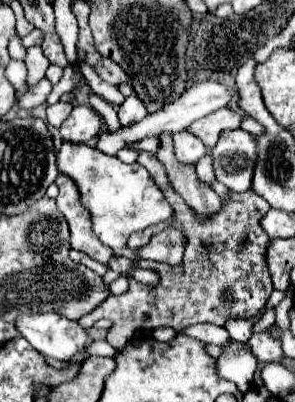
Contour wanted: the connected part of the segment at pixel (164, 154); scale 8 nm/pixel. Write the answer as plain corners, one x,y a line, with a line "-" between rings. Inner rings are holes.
160,134
160,150
158,150
158,160
164,164
170,186
184,198
184,202
192,208
196,214
196,220
206,222
214,212
220,210
222,202
216,196
216,192
202,184
196,176
196,170
192,166
182,166
174,158
174,146
172,146
172,134

